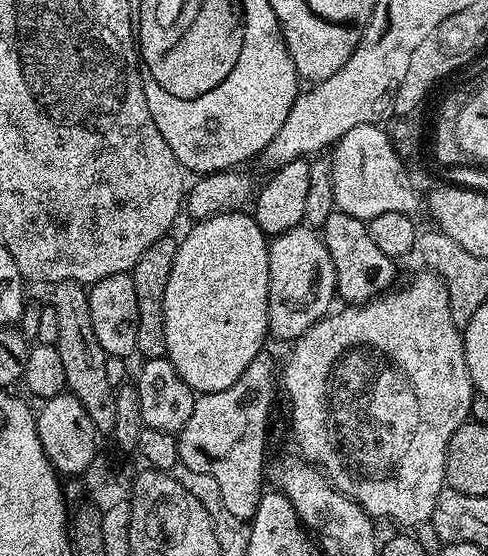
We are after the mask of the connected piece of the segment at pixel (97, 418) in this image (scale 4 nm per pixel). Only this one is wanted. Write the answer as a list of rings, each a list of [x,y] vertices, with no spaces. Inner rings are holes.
[[[56,281],[51,289],[54,290],[48,301],[56,311],[60,330],[57,347],[60,360],[64,363],[67,390],[73,397],[80,399],[84,411],[88,411],[88,419],[92,419],[99,430],[113,430],[116,423],[116,386],[108,383],[105,367],[107,355],[104,347],[100,347],[100,339],[96,339],[96,331],[92,331],[92,311],[88,307],[90,294],[87,286],[81,285],[79,281]]]

